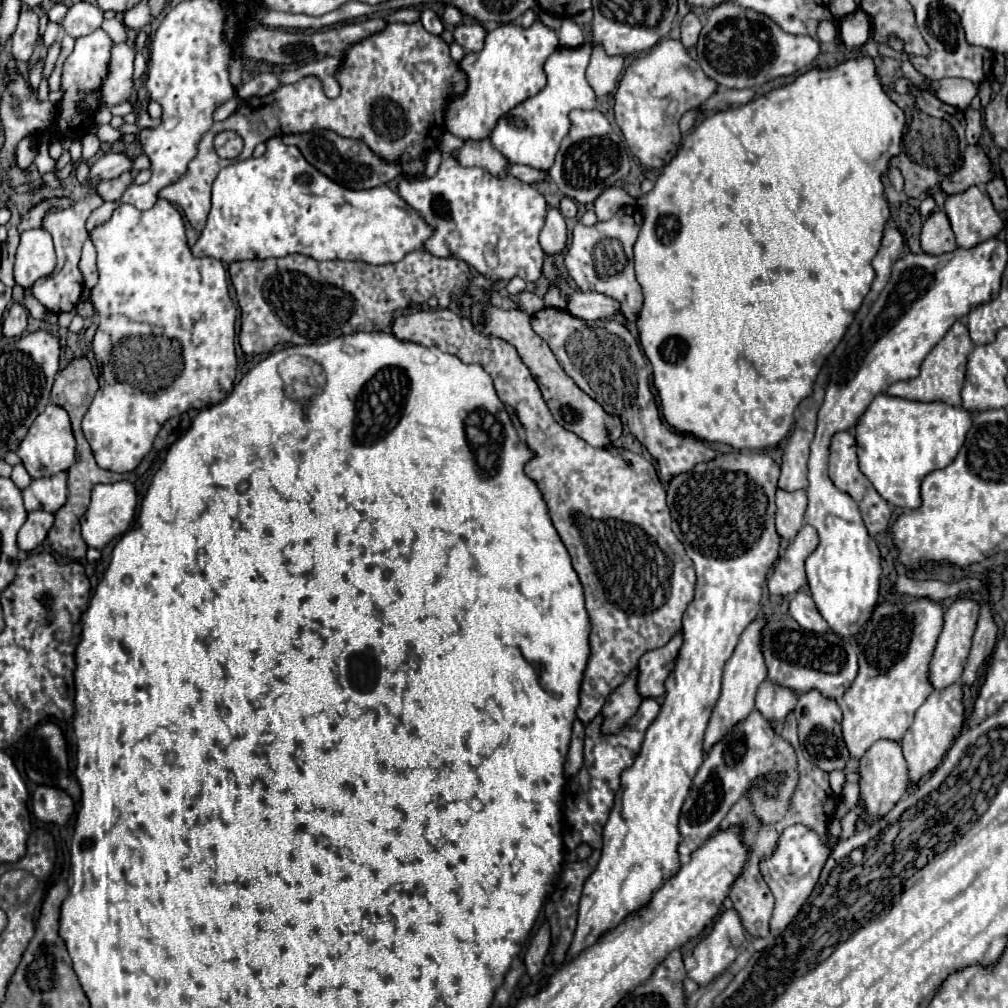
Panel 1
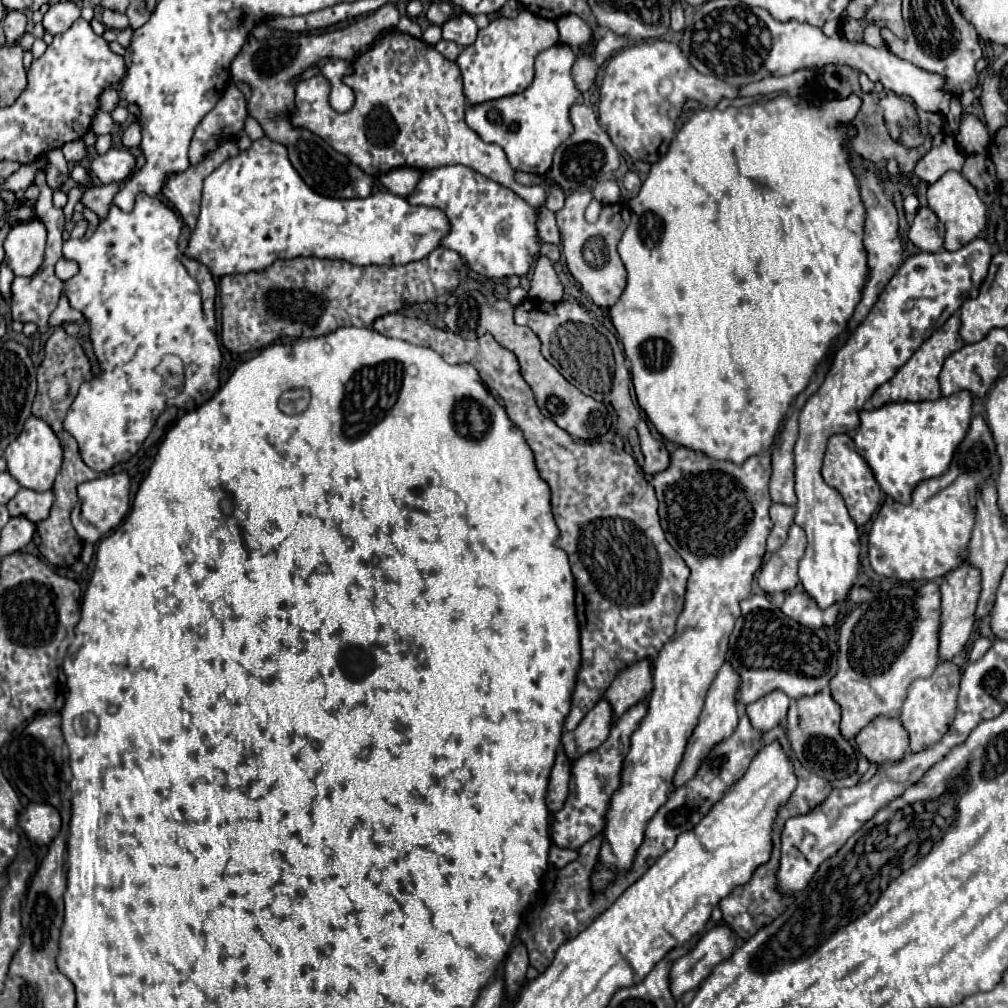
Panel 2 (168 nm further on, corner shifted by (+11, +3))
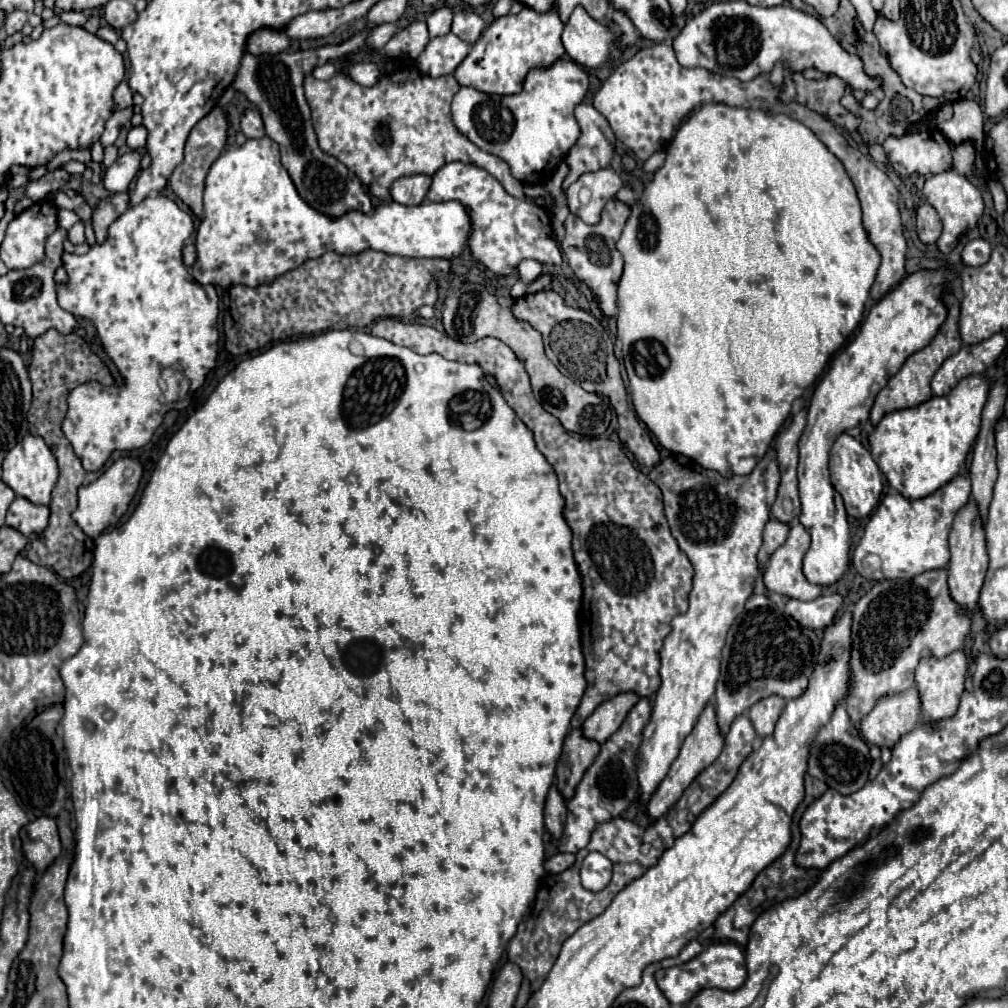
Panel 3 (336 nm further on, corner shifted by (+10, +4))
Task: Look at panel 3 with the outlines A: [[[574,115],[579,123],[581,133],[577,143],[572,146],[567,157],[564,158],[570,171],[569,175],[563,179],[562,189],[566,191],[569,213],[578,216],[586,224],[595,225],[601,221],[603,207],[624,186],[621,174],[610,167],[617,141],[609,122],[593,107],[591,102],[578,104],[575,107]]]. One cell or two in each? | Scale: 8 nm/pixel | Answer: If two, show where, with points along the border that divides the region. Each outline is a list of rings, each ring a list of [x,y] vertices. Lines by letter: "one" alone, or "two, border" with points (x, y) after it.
A: two, border (609, 167), (601, 167), (595, 171), (586, 171), (564, 189)

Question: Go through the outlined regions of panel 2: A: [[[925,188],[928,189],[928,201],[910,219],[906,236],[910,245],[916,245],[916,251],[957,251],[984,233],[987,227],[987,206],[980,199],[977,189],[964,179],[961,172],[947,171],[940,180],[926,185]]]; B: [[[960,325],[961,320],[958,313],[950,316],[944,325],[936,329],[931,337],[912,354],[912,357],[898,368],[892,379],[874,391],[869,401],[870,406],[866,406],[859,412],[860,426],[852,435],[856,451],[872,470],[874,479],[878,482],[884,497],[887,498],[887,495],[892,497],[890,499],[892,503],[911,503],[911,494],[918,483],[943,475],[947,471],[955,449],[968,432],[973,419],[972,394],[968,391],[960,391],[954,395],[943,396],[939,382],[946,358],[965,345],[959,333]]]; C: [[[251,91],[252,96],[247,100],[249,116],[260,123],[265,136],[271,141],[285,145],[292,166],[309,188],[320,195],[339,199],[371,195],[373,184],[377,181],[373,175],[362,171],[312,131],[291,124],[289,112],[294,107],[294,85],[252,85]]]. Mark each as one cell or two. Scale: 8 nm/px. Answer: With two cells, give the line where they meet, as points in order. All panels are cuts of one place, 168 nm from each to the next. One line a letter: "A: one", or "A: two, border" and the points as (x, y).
A: two, border (924, 204), (942, 223), (944, 228), (943, 249)
B: two, border (942, 396), (934, 400), (899, 400), (885, 402), (879, 406), (869, 406)
C: one

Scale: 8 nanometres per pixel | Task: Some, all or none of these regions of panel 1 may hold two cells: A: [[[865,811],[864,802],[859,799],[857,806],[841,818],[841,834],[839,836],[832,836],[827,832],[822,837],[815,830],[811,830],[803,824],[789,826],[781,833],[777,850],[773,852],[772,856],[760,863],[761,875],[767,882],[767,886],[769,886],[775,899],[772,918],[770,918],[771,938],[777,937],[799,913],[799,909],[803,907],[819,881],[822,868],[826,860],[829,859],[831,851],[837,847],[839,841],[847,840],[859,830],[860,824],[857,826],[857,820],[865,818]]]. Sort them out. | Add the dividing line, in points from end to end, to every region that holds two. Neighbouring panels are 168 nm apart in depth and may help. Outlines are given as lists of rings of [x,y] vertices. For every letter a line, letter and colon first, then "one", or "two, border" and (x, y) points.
A: one

